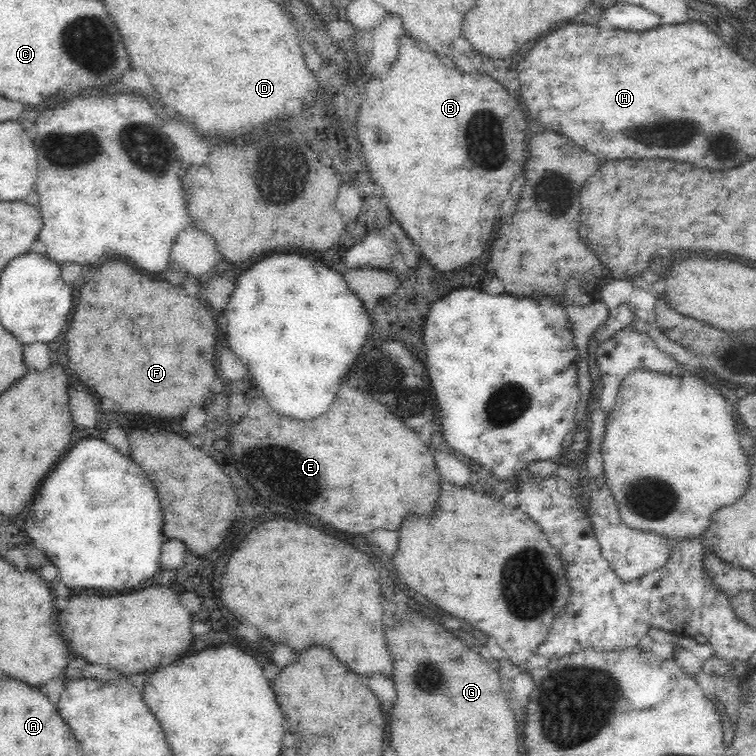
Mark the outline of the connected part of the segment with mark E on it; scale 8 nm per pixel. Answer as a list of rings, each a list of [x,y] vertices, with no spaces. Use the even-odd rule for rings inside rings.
[[[342,382],[338,398],[332,402],[332,410],[312,422],[280,416],[268,406],[258,386],[246,392],[246,404],[250,406],[248,416],[230,428],[230,438],[234,438],[230,448],[236,456],[240,474],[266,500],[316,514],[330,526],[338,526],[338,530],[348,534],[366,534],[376,528],[398,530],[408,514],[428,516],[434,512],[440,496],[440,476],[432,450],[420,440],[418,432],[406,428],[402,420],[370,394]]]

